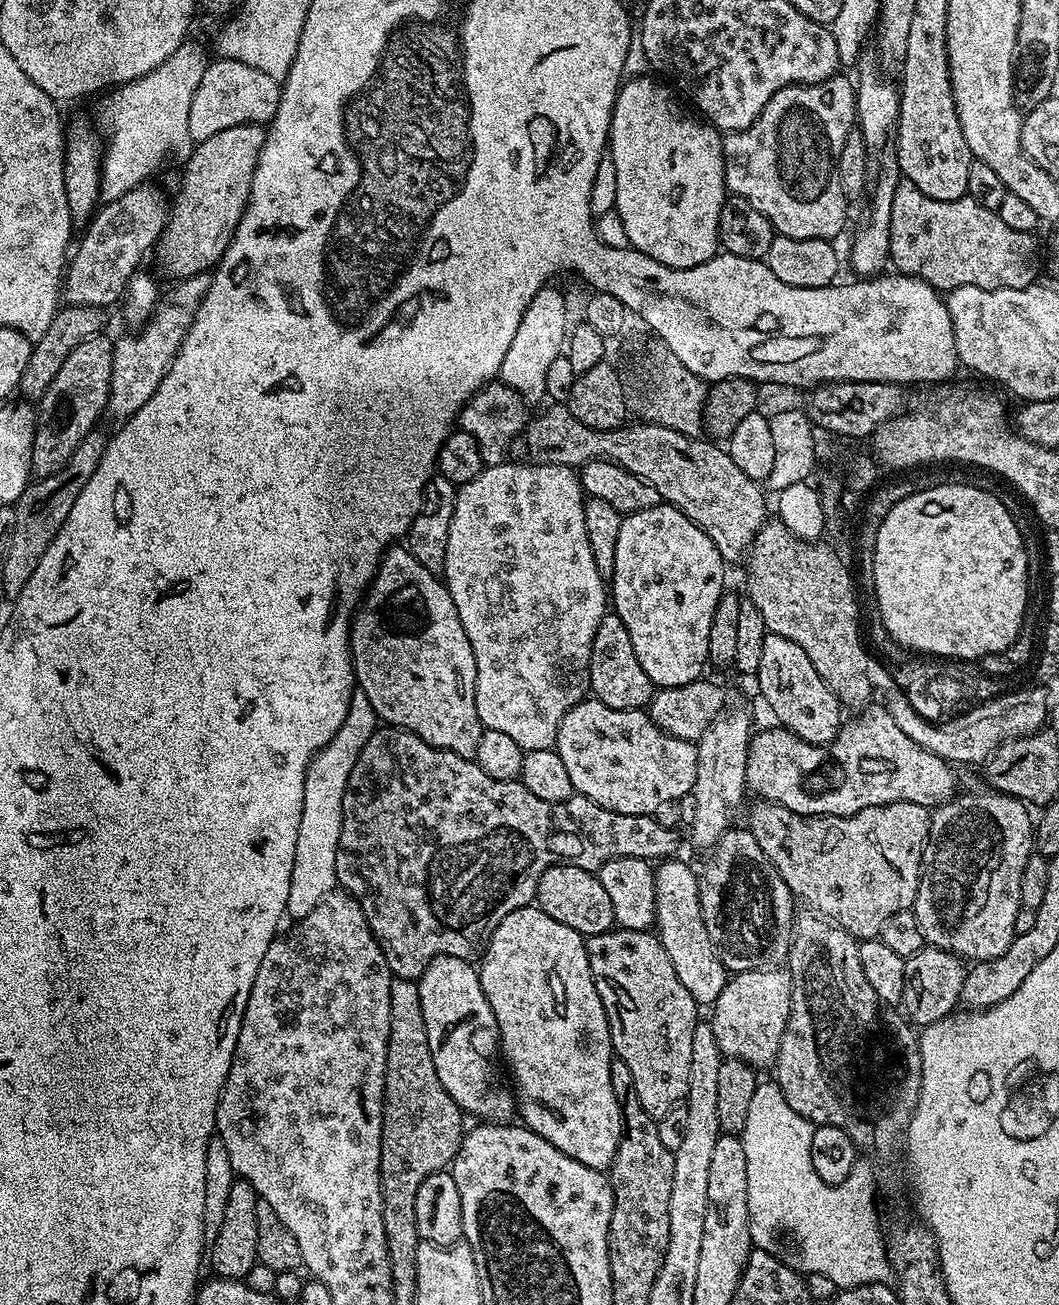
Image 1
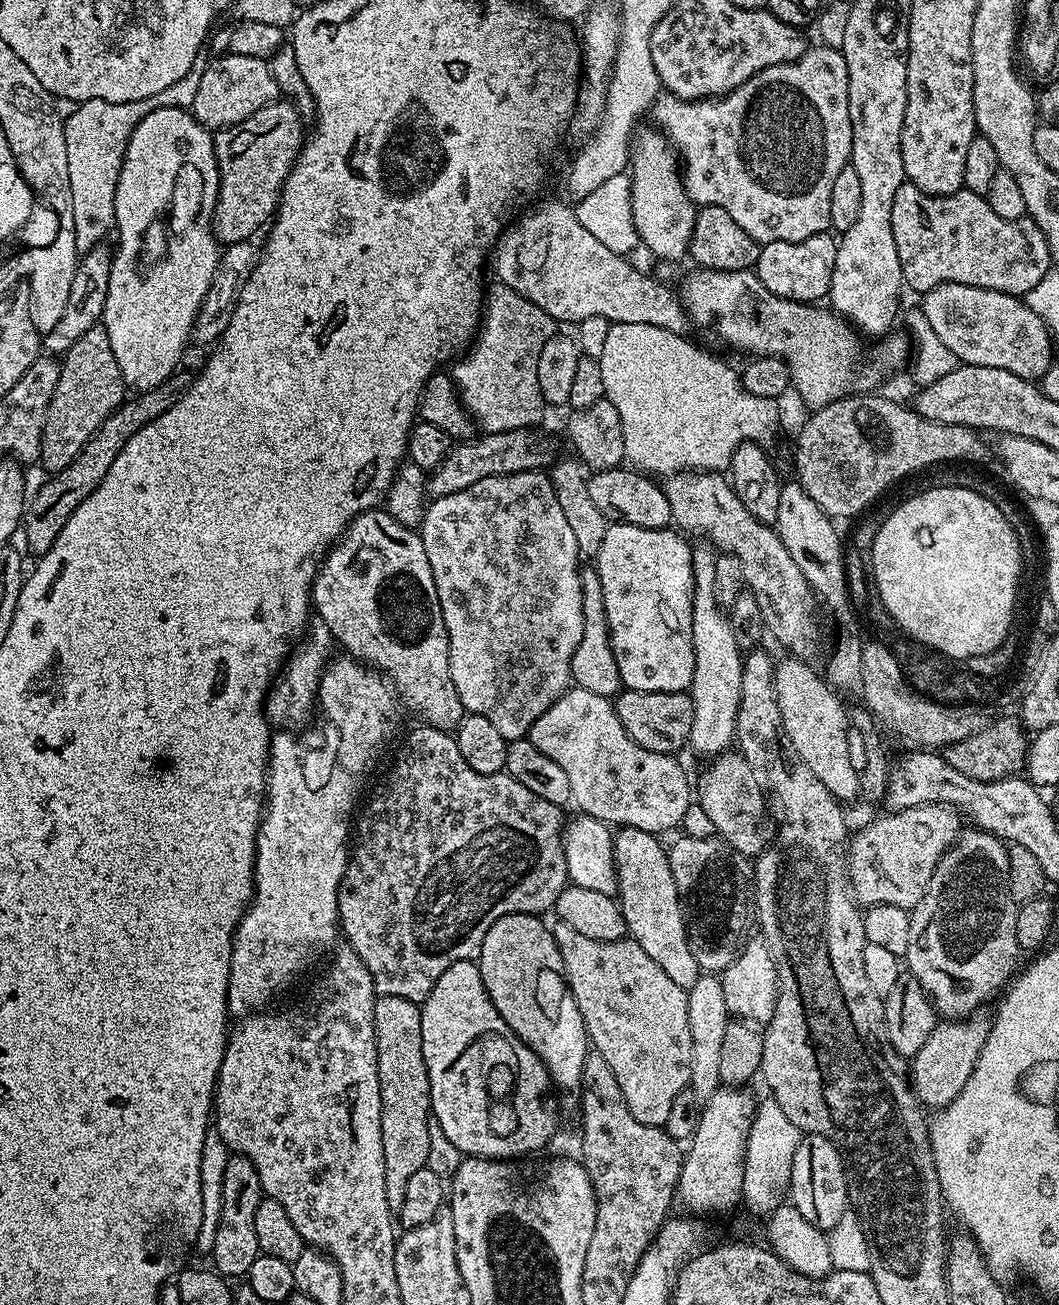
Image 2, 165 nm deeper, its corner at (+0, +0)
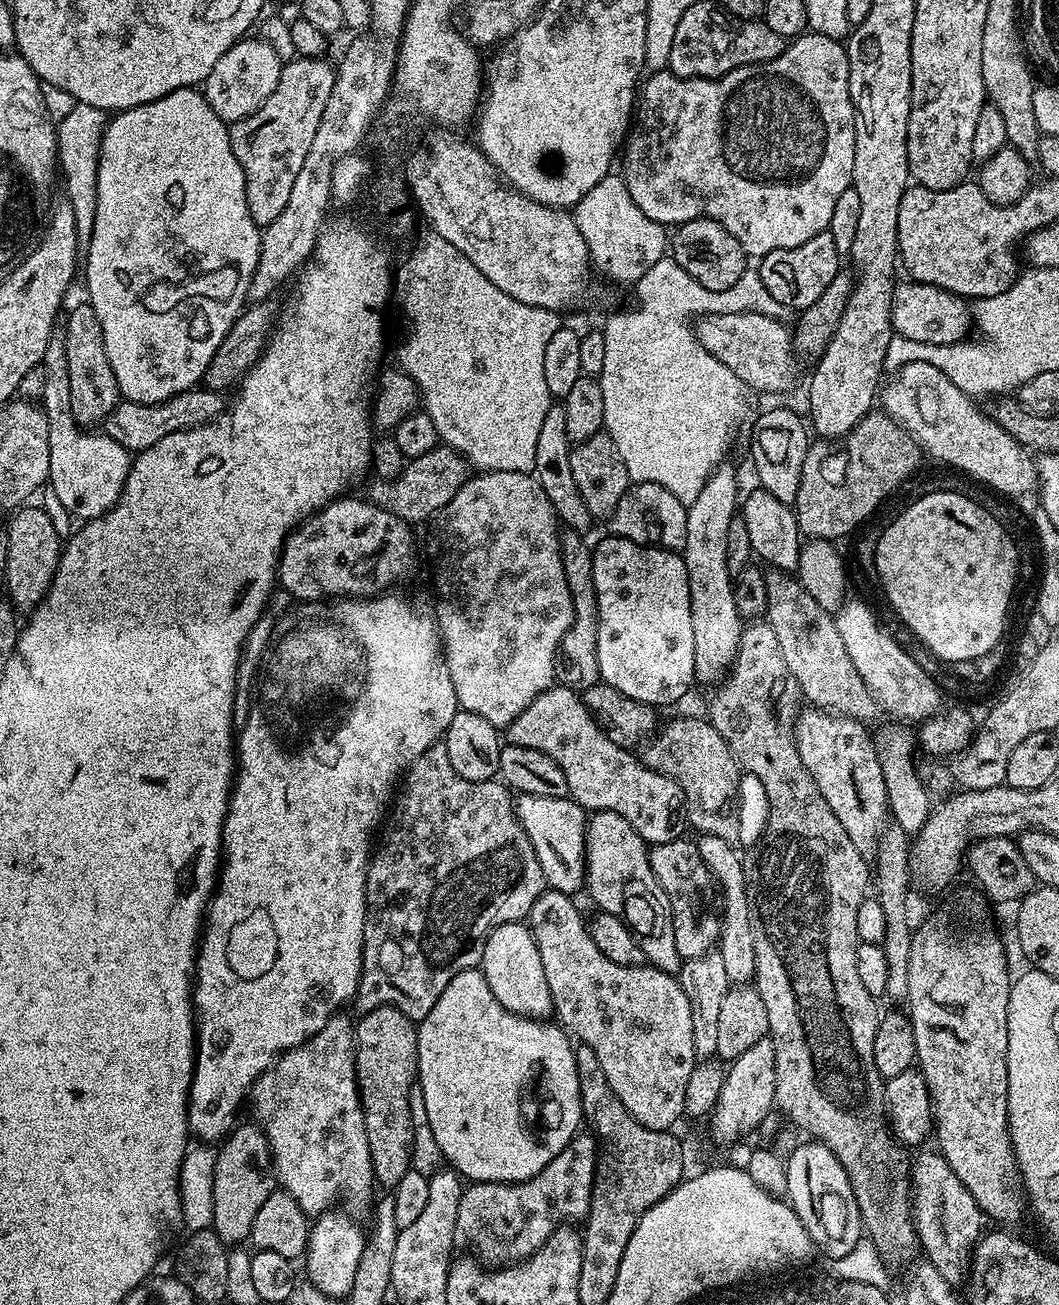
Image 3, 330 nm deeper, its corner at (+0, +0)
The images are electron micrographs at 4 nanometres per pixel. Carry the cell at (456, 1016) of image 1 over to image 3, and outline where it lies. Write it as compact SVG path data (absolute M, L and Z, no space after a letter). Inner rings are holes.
M479 967L462 970L462 974L454 974L450 978L450 986L442 990L438 1002L434 1002L434 1010L419 1021L416 1037L418 1038L418 1096L424 1099L424 1116L428 1119L428 1128L432 1131L432 1140L440 1147L447 1163L468 1182L494 1182L495 1184L517 1184L523 1180L534 1178L547 1166L573 1138L581 1131L582 1113L580 1110L580 1091L578 1090L578 1070L576 1069L576 1050L573 1041L559 1023L544 1024L543 1019L531 1016L519 1016L494 998L490 986L486 982L483 971Z

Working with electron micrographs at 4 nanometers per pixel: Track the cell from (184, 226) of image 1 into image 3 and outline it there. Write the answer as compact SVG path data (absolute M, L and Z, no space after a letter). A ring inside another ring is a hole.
M297 55L280 70L280 81L274 86L274 94L262 102L254 114L242 118L230 125L230 146L234 150L234 158L244 171L246 186L248 187L248 205L250 216L254 222L261 226L267 226L286 210L286 202L290 202L290 190L298 179L298 170L302 170L302 161L310 151L310 142L314 142L314 133L318 131L318 122L322 122L322 110L326 110L326 102L330 99L330 90L334 90L336 81L336 69L330 63L327 64L320 56Z

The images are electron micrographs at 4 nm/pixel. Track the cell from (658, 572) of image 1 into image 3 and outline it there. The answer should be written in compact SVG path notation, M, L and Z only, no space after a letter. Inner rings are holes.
M615 534L592 548L594 590L598 598L598 670L601 681L643 704L661 706L680 700L696 680L694 625L690 623L690 586L680 552L630 542Z

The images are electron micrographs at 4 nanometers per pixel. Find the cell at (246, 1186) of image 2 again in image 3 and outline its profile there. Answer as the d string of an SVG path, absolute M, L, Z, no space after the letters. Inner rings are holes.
M237 1123L216 1148L214 1162L214 1214L211 1231L217 1232L225 1245L236 1246L252 1235L254 1218L270 1194L277 1191L276 1170L272 1166L272 1147L259 1123Z

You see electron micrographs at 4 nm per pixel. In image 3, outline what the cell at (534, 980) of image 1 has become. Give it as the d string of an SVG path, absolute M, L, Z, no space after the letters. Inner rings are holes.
M517 922L498 926L486 938L486 950L479 962L486 982L506 1010L519 1016L544 1018L553 1011L550 986L546 986L546 973L542 970L542 957L527 923Z

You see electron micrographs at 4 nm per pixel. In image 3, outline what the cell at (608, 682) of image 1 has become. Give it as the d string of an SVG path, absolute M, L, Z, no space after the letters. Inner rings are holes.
M571 530L565 531L560 538L562 566L566 570L566 586L570 586L570 602L574 602L574 618L570 622L570 630L566 630L560 643L556 666L556 684L561 688L573 688L581 694L590 686L601 683L598 670L598 598L594 590L594 562L592 548L584 539L581 533Z

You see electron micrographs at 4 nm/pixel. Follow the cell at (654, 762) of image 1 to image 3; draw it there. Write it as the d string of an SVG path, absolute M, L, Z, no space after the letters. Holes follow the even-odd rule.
M553 686L548 688L532 702L516 718L510 722L506 729L507 743L514 746L526 746L530 750L542 750L562 766L562 774L566 774L568 796L575 800L581 808L592 812L613 812L622 814L638 830L638 834L649 845L679 840L685 835L686 812L684 809L684 793L669 776L648 767L643 759L632 757L633 753L627 748L618 746L606 738L606 734L596 725L596 719L588 713L581 693L573 688ZM647 800L664 800L660 808L660 816L655 816L656 808L647 804Z

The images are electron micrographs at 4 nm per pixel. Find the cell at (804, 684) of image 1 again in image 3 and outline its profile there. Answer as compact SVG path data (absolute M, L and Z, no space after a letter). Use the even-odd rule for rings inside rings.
M811 706L805 707L796 717L796 745L802 758L802 766L814 778L818 790L822 790L822 798L826 798L826 806L834 810L834 818L842 822L842 830L850 834L850 842L854 842L854 850L866 858L875 857L879 850L880 839L885 828L890 824L890 809L886 794L886 778L882 776L882 766L876 753L877 741L868 737L868 732L859 720L851 720L848 716L838 716Z

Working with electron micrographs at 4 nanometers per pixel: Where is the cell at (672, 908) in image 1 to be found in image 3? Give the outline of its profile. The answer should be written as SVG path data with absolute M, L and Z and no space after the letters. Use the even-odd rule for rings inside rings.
M592 812L584 830L584 871L586 892L592 895L601 912L609 912L639 937L645 961L663 972L679 973L681 966L678 946L674 946L674 922L666 890L654 878L648 857L649 845L630 826L622 814Z

